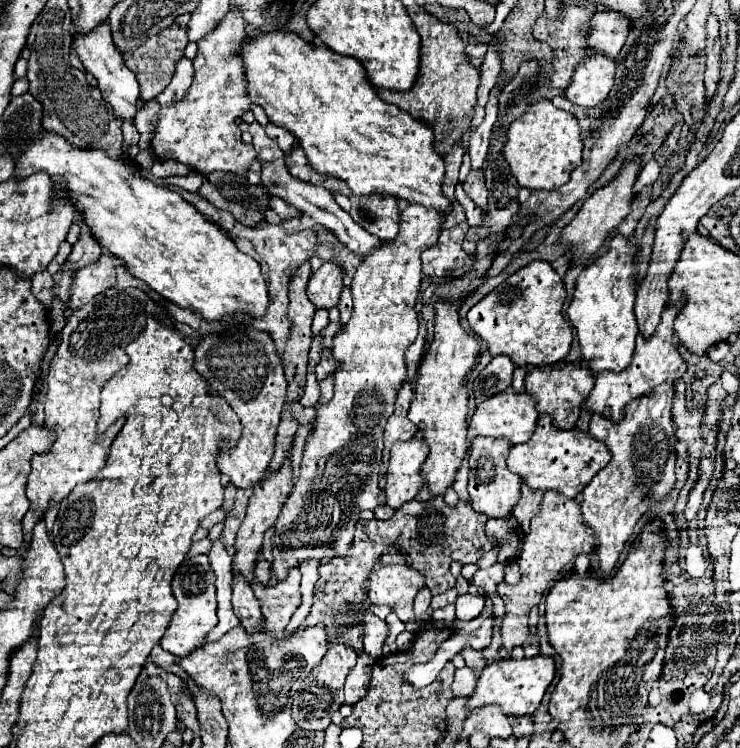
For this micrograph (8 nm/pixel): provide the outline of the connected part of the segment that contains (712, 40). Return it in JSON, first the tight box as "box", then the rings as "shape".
{"box":[704,15,720,101],"shape":[[[710,15],[708,23],[706,23],[708,37],[706,37],[706,49],[704,49],[704,55],[706,55],[706,73],[704,73],[706,79],[704,81],[706,81],[708,101],[714,95],[716,83],[720,79],[720,35],[718,35],[718,29],[720,29],[720,23],[718,23],[716,15]]]}

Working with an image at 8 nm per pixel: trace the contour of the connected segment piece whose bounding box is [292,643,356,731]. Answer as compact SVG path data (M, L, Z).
M342 643L330 645L326 655L322 657L322 661L310 671L310 675L304 679L304 689L296 691L294 701L292 701L292 717L298 723L298 727L302 729L320 729L324 731L330 725L332 715L340 709L340 705L344 703L344 679L348 675L348 671L354 667L356 663L356 651L352 647L346 647Z

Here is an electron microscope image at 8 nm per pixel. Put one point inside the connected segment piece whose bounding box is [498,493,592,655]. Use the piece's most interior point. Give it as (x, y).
(557, 536)

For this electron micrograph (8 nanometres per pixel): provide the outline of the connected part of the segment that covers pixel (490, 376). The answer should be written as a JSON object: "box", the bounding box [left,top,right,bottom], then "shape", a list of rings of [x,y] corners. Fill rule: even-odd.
{"box":[474,355,514,401],"shape":[[[506,355],[494,357],[474,379],[474,397],[478,401],[484,401],[506,391],[512,383],[512,371],[514,363]]]}

